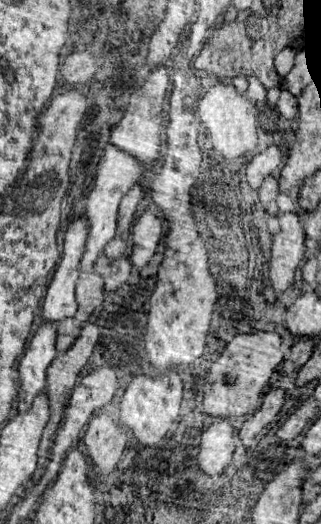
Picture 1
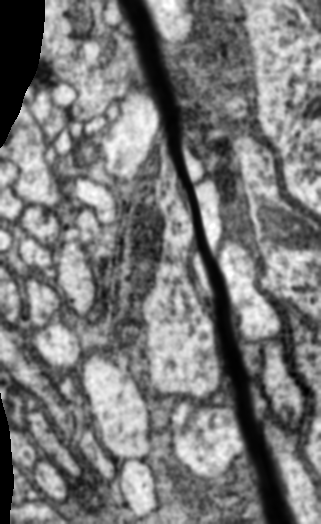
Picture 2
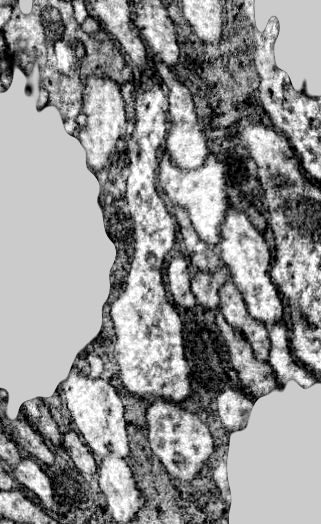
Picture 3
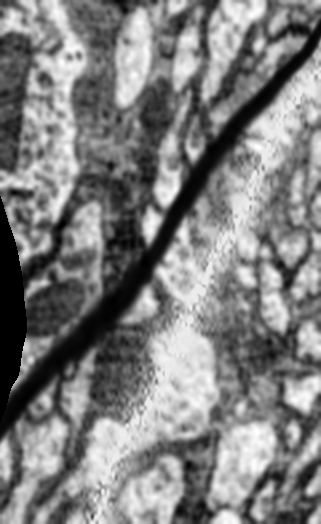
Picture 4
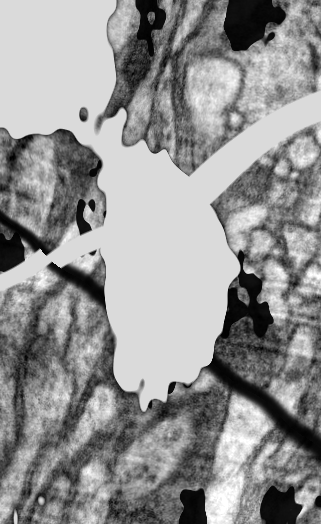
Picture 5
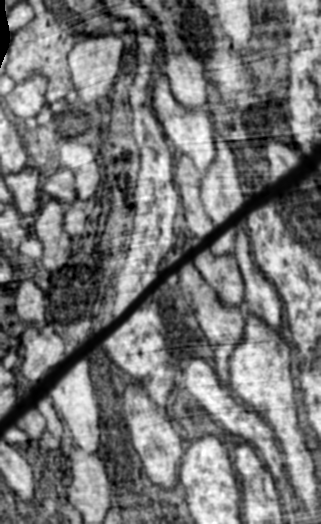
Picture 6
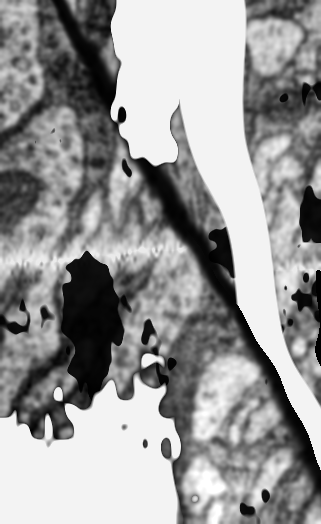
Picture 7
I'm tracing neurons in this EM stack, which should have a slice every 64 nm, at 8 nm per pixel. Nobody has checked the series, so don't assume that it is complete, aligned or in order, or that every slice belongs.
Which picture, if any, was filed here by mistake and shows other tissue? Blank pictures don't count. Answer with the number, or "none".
none

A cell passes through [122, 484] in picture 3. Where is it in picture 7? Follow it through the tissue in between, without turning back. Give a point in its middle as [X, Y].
[201, 482]

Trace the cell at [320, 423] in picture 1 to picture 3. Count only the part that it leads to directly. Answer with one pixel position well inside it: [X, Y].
[28, 473]

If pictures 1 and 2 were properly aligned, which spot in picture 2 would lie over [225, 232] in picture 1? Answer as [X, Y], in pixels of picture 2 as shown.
[137, 259]

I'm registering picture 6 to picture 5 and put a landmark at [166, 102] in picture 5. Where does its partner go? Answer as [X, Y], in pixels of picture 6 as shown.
[149, 75]

